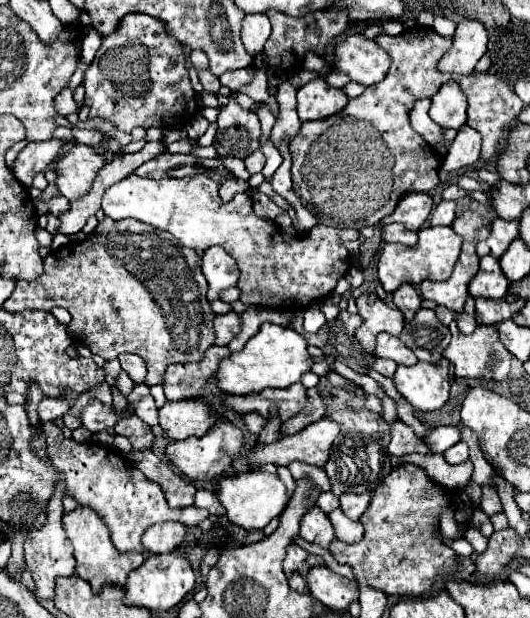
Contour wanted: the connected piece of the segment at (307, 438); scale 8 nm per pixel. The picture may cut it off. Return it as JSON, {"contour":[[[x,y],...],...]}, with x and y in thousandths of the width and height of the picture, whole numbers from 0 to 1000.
{"contour":[[[604,676],[600,683],[577,689],[570,699],[536,706],[517,718],[479,725],[464,735],[472,751],[521,751],[543,754],[555,744],[604,754],[619,748],[623,722],[630,709],[642,702],[642,686],[619,676]]]}

